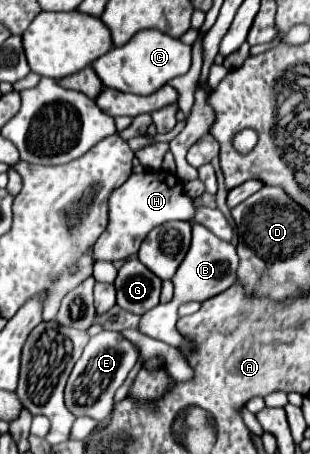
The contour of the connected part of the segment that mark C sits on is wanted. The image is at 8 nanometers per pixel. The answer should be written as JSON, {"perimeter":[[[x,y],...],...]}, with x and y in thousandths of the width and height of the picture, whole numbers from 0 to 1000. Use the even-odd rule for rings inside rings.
{"perimeter":[[[468,64],[455,73],[435,73],[397,104],[352,108],[352,117],[300,134],[294,148],[339,192],[435,209],[487,209],[526,187],[539,187],[558,170],[597,165],[610,156],[616,99],[597,99],[577,86],[558,86],[506,64]]]}

